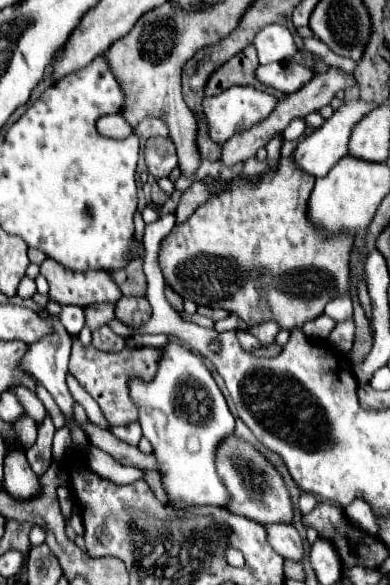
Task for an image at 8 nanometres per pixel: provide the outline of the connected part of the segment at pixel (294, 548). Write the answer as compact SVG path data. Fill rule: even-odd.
M265 523L263 525L269 535L269 545L283 555L285 559L299 561L303 557L303 541L293 525L289 523Z

